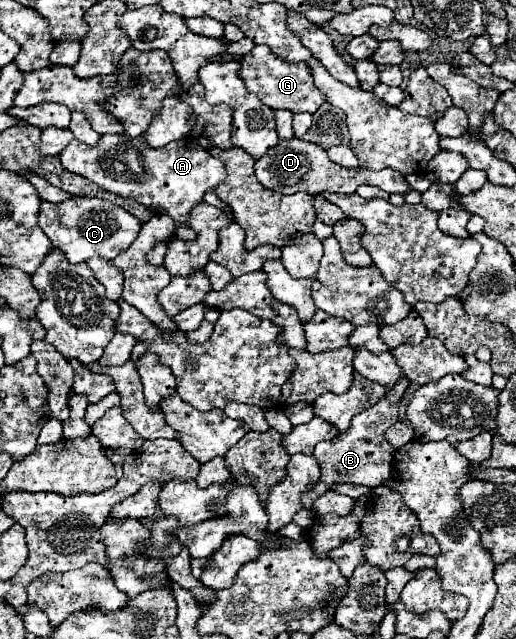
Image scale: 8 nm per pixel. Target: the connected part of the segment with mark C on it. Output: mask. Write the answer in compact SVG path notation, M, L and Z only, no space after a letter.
M69 198L59 204L43 202L39 212L39 226L53 246L61 248L67 254L71 264L85 262L93 256L103 256L113 260L117 254L127 250L141 230L141 222L123 210L121 206L103 200L103 198Z

